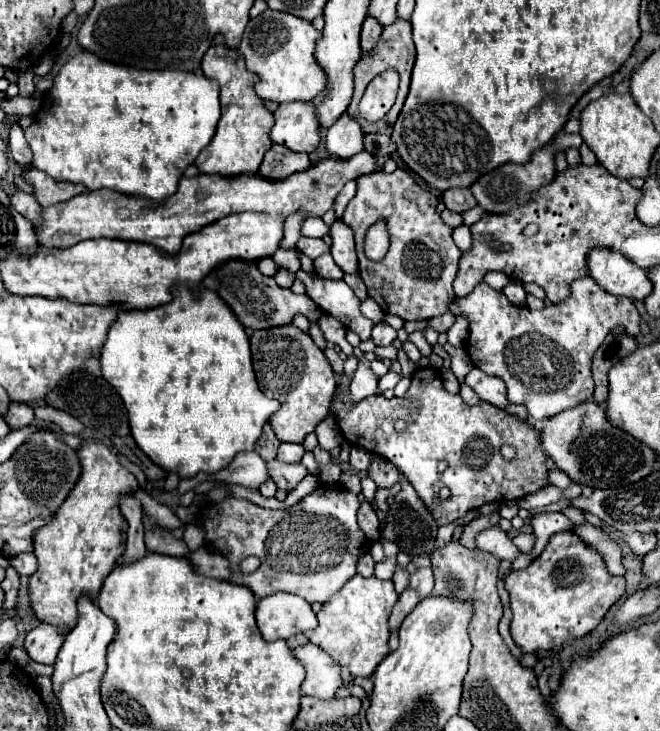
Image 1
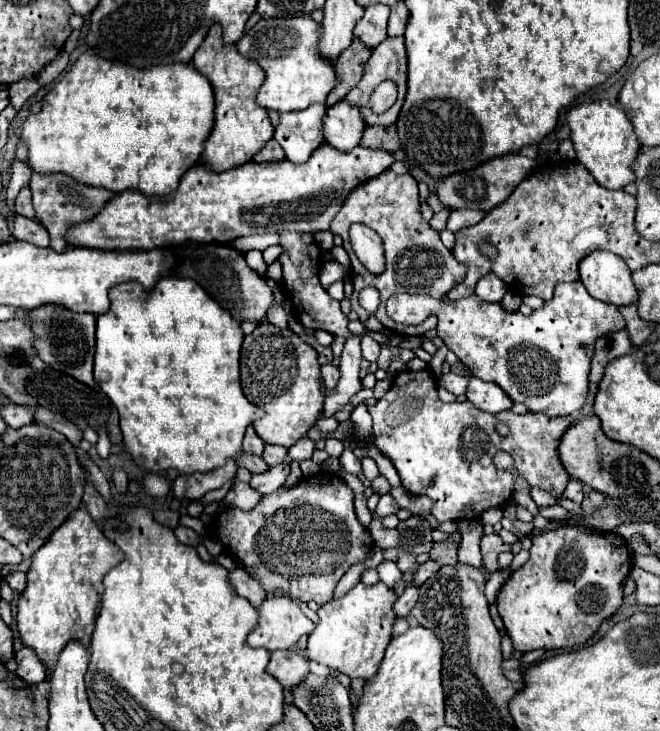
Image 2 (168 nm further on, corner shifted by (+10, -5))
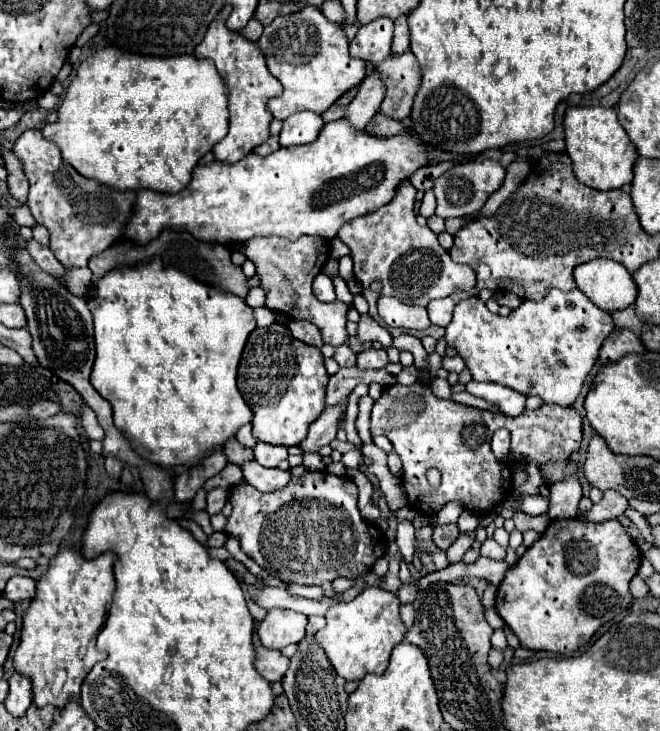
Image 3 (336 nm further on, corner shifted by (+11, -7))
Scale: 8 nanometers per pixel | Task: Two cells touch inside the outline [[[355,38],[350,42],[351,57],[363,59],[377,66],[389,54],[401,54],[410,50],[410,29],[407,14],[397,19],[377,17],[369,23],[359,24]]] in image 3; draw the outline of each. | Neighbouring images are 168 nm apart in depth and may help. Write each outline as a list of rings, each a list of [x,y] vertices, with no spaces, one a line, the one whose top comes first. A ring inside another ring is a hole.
[[[407,14],[394,19],[394,31],[392,38],[392,54],[406,53],[410,50],[410,29]]]
[[[377,17],[369,23],[359,24],[355,38],[350,42],[351,57],[363,59],[377,66],[389,54],[392,54],[394,20]]]

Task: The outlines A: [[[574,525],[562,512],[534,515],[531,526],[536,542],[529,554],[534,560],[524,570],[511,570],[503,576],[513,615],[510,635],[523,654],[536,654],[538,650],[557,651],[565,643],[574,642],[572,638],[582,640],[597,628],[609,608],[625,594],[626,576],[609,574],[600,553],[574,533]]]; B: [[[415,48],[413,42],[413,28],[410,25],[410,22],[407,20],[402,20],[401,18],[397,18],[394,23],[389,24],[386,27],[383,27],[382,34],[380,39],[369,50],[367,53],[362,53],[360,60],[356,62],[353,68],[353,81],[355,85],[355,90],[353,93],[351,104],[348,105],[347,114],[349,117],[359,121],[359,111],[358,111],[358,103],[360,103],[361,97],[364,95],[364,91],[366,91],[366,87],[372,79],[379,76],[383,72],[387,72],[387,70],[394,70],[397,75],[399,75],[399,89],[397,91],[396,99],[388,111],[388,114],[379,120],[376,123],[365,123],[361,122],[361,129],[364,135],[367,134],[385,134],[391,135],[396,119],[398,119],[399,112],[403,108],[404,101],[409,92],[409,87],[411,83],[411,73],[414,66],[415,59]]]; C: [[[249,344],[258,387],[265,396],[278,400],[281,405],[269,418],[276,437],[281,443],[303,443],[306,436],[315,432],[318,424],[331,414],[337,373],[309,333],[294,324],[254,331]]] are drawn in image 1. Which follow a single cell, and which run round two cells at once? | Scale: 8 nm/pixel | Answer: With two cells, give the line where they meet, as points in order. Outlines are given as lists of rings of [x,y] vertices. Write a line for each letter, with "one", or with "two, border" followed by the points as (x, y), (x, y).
A: two, border (573, 532), (564, 530), (556, 533), (533, 558)
B: one
C: one

